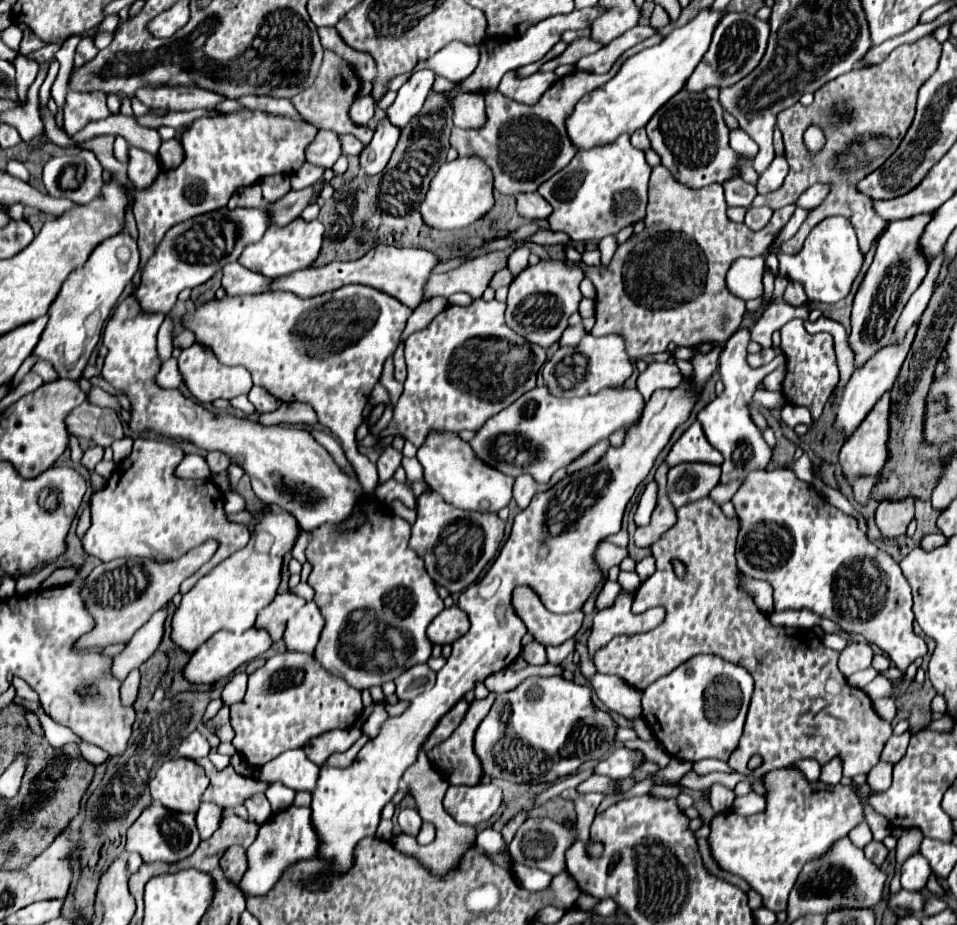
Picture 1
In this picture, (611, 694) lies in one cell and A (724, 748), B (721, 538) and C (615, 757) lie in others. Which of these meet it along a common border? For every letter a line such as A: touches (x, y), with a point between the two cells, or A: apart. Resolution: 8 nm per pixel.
A: touches (641, 704)
B: touches (622, 679)
C: apart

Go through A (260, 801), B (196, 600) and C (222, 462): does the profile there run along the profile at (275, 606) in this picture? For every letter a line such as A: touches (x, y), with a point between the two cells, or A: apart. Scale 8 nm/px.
A: apart
B: touches (262, 609)
C: apart

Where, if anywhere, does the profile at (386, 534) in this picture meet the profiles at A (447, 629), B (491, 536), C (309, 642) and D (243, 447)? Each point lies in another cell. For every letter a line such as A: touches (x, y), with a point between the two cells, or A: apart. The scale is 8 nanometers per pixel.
A: touches (428, 626)
B: touches (420, 557)
C: touches (323, 624)
D: touches (324, 523)

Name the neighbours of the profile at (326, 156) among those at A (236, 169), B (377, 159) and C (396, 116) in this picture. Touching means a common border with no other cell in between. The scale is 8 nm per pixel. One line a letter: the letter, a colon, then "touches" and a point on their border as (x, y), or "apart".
A: touches (308, 144)
B: apart
C: apart

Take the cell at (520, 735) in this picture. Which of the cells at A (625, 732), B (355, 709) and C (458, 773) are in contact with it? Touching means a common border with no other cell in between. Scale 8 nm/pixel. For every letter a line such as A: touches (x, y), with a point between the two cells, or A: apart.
A: touches (616, 731)
B: apart
C: touches (474, 734)

